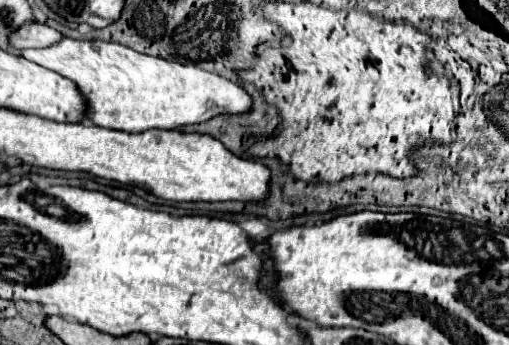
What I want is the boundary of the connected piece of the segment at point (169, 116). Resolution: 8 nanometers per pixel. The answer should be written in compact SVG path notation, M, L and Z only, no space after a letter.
M63 36L59 42L55 42L49 48L25 48L21 50L21 56L75 82L87 104L87 122L93 122L103 128L125 130L125 132L143 132L149 128L173 130L183 124L205 122L217 114L239 114L251 108L251 96L241 86L233 84L231 80L223 76L205 72L197 66L187 66L187 64L165 60L165 58L147 56L115 42L73 40Z

